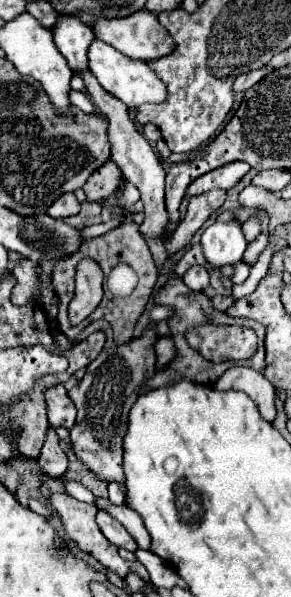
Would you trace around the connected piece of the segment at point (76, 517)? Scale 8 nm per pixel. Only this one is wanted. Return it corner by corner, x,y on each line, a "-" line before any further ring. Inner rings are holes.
52,493
52,495
48,497
48,507
54,509
56,515
60,517
62,527
64,527
64,531
66,531
66,537
72,539
72,541
74,541
82,551
86,551
88,555
94,555
94,559
96,559
98,563
102,563
106,569
114,571
118,577
126,577
128,573
136,573
136,575
140,575
140,577
144,579
144,575
148,575
146,567
144,567
140,561
126,561
126,559
122,559
122,557
118,555
118,547
112,545
112,543
102,535
102,531
98,529
98,525
96,525
96,521
94,521
96,511
98,511
94,505
76,501
76,499
72,499
70,495
66,495
66,493

